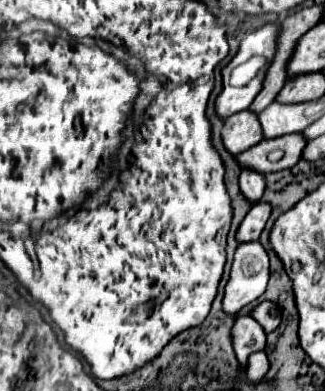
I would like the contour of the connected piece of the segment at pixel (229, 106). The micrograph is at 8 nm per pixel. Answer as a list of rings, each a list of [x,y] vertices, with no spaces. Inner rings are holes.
[[[223,69],[223,91],[217,97],[217,113],[221,117],[229,117],[233,113],[239,113],[243,109],[249,109],[251,101],[259,95],[259,89],[263,89],[263,77],[267,75],[267,69],[259,71],[253,81],[249,81],[245,87],[231,87],[229,85],[229,73]]]

